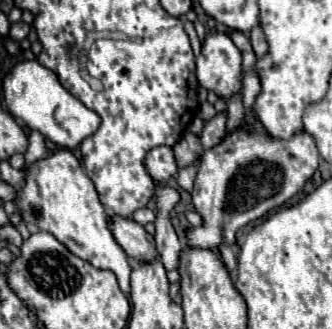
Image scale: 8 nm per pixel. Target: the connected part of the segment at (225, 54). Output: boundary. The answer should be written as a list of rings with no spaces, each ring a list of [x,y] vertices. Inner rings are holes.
[[[221,32],[209,34],[201,48],[201,56],[197,58],[199,84],[229,102],[243,90],[241,60],[241,50],[231,42],[229,36]]]

